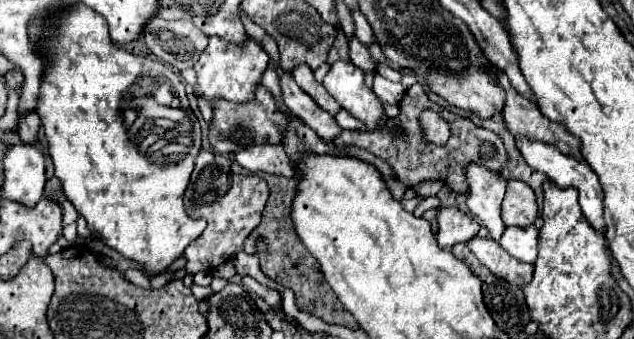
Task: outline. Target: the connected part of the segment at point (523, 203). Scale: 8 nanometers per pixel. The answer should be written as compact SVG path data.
M508 181L502 201L502 221L510 227L532 225L538 217L538 203L534 191L522 181Z

